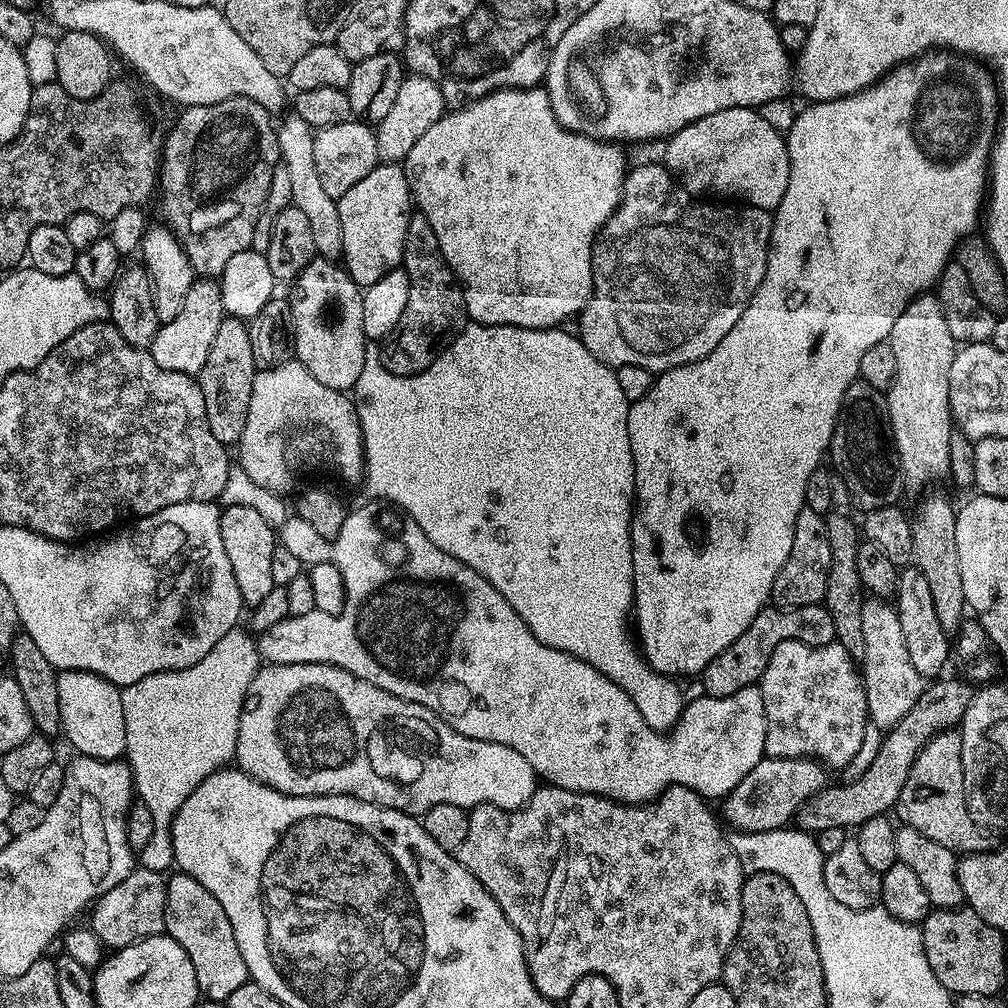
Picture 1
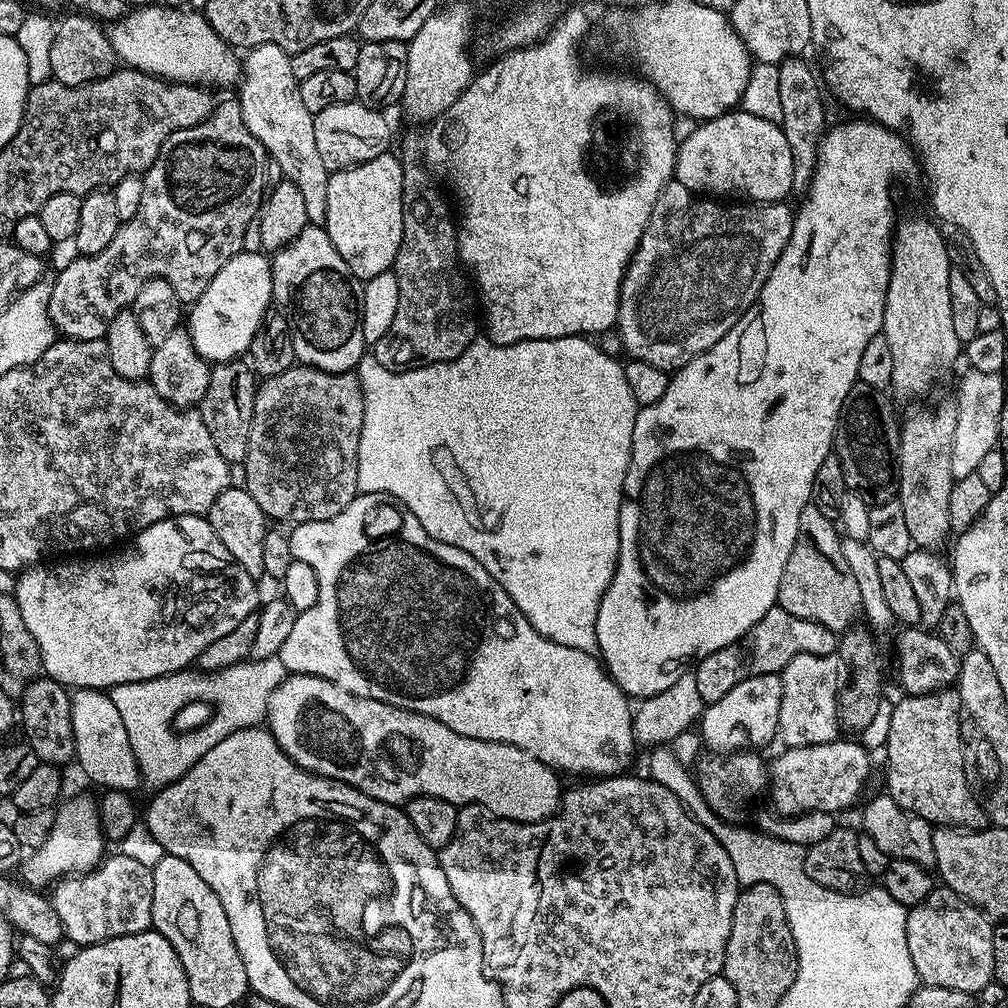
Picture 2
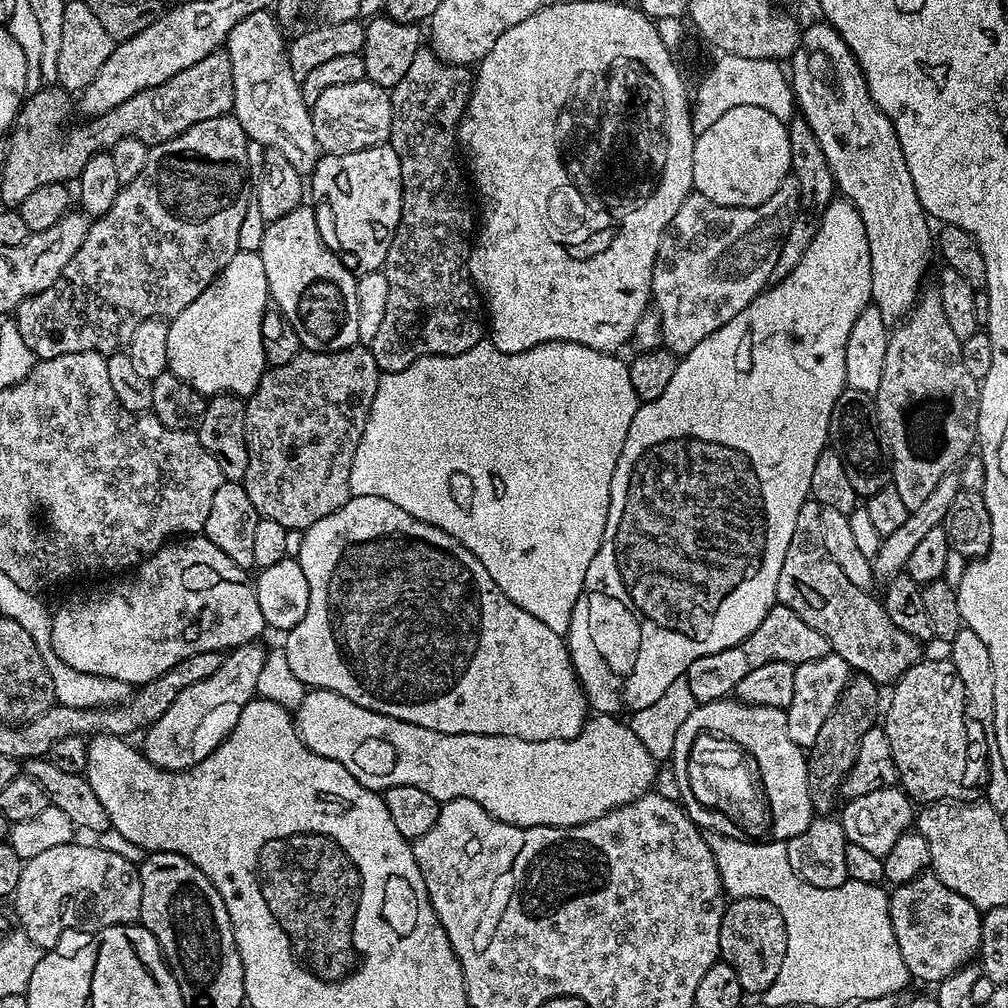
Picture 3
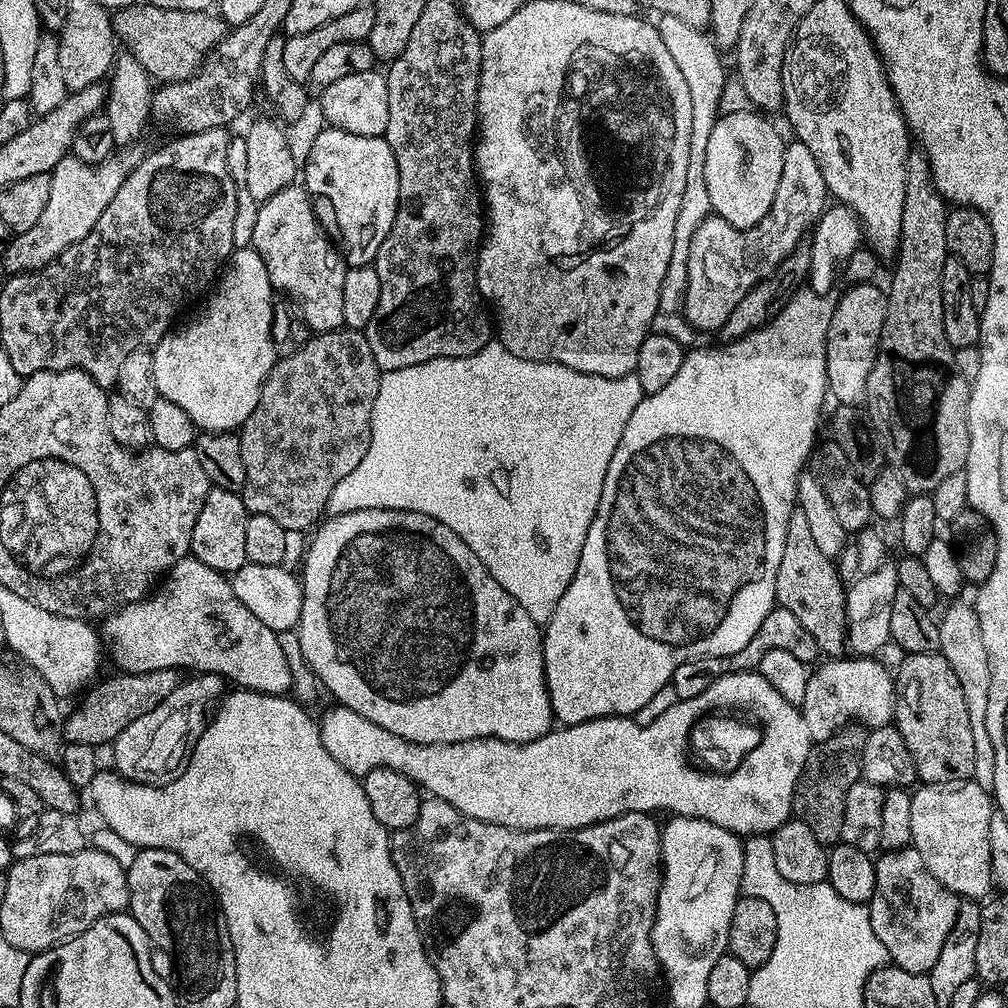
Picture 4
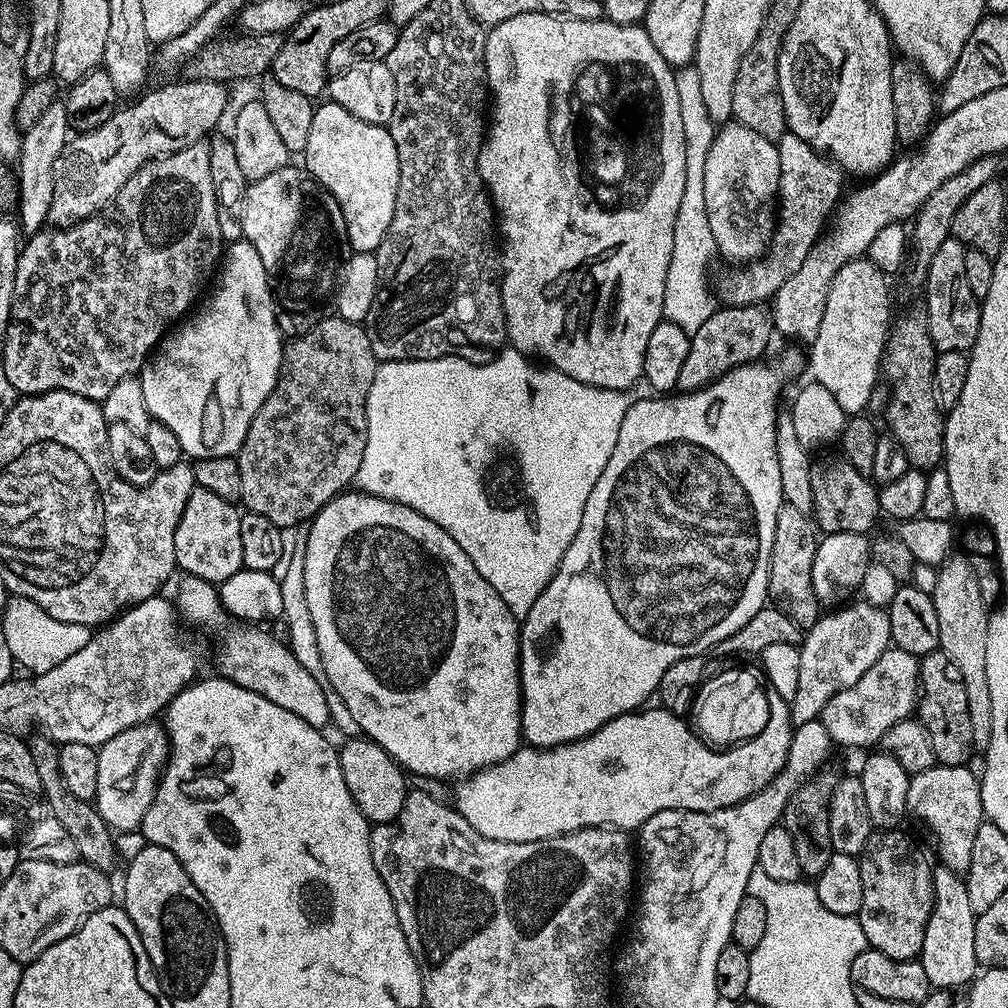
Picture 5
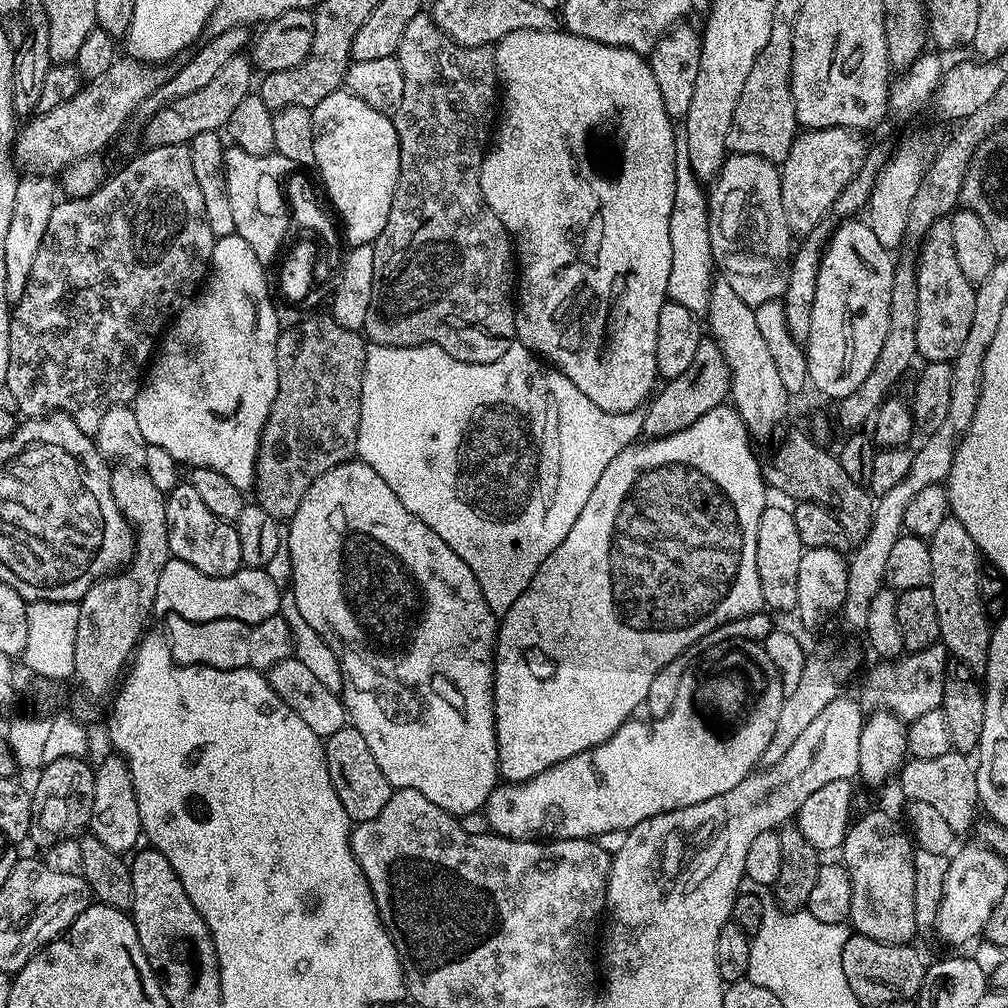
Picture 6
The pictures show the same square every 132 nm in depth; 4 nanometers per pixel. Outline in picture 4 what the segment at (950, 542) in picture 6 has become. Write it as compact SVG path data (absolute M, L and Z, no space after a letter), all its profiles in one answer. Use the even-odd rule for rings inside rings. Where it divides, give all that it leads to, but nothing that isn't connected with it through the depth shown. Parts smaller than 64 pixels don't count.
M952 602L948 609L944 612L944 617L939 617L938 623L940 626L940 650L941 656L946 658L946 662L950 662L950 670L954 670L954 675L958 678L958 686L962 686L962 694L966 694L966 714L970 714L970 730L974 733L974 752L975 752L975 766L976 770L972 775L972 779L975 780L978 786L982 786L982 790L986 790L988 793L992 793L994 790L994 742L990 742L990 730L986 730L986 702L990 698L990 658L986 654L986 642L982 642L982 626L978 622L978 614L975 607L971 603L968 604L954 604L958 602Z

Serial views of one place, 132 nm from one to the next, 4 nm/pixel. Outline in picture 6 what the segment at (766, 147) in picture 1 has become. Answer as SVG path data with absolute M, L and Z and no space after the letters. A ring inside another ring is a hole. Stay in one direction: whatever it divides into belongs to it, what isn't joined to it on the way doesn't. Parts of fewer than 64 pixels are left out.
M729 155L720 166L716 179L711 181L706 192L708 214L708 238L712 252L712 262L724 271L723 283L738 294L738 298L753 310L771 300L779 301L788 288L788 270L794 256L794 237L786 222L786 210L782 206L782 186L780 168L773 161L760 156Z

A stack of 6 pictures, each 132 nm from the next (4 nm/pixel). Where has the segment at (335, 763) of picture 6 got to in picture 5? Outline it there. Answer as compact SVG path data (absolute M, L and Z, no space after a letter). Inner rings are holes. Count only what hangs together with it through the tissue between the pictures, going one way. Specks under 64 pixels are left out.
M367 738L345 739L339 745L338 751L342 778L346 778L346 790L350 790L350 798L358 802L358 810L362 810L369 825L385 824L398 818L408 797L410 785L404 781L406 773L394 757L382 746Z

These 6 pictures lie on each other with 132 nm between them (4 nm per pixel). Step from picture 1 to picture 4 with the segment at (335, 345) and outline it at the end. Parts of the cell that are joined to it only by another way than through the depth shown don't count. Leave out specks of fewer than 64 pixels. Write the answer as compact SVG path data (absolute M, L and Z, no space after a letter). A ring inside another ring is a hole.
M299 183L291 184L288 188L278 190L274 198L263 201L252 220L250 231L252 234L251 247L266 262L266 274L270 278L273 289L277 293L296 301L300 312L306 318L308 327L313 333L332 332L335 328L345 327L343 320L343 280L346 265L341 253L330 241L324 237L320 224L316 221L316 212L312 209L313 197L307 188Z

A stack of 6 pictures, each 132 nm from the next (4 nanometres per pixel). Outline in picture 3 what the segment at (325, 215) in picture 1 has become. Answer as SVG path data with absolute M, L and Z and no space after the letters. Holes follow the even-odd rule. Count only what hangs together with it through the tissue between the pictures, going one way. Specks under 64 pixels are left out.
M268 10L247 15L246 18L242 18L242 22L238 22L238 26L234 26L234 30L230 30L226 51L234 74L232 112L244 133L248 135L249 141L282 154L286 157L286 162L290 162L290 166L294 166L294 170L298 170L301 176L308 178L316 169L316 161L320 159L322 153L314 138L314 122L310 106L302 98L300 81L294 78L294 70L290 70L286 36L284 40L283 35L285 36L285 33L277 24L275 15Z

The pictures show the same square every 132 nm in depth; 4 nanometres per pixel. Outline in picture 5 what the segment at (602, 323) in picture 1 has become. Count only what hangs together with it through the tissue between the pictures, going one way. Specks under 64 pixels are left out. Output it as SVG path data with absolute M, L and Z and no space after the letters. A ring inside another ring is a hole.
M785 131L776 141L776 149L780 163L780 190L772 242L759 260L743 270L732 266L729 272L722 273L717 280L715 277L715 295L728 306L771 301L779 287L798 270L811 248L820 240L834 209L842 200L840 191L844 188L846 176L840 165L815 152L809 144L802 142L802 138L789 131Z

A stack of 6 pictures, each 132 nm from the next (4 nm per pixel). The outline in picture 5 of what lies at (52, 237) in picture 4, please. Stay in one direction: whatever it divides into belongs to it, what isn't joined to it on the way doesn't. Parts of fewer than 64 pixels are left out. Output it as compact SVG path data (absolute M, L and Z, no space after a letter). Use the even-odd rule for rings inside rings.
M181 78L177 84L145 91L136 98L141 100L134 101L129 108L121 107L102 126L73 135L62 154L58 154L58 162L54 162L54 198L50 202L49 221L67 226L95 216L112 203L118 190L143 164L205 139L228 108L228 90L213 80Z

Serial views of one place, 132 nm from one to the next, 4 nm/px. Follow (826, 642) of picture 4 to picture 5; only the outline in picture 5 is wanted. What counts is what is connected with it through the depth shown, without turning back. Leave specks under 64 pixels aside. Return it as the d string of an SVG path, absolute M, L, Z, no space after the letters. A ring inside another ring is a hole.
M783 503L778 510L778 522L774 522L774 550L770 550L770 566L768 567L768 599L771 607L782 610L790 622L797 624L801 630L814 626L814 622L822 615L822 605L815 596L814 586L811 585L811 567L814 563L818 529L810 519L809 513Z

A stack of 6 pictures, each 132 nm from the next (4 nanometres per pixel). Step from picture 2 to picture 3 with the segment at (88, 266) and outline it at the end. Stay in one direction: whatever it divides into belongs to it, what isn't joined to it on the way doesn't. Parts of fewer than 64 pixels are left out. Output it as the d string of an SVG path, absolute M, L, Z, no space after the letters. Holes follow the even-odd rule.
M229 114L210 118L206 122L198 122L187 128L182 134L149 147L146 166L142 166L142 174L138 174L138 178L134 178L134 182L121 187L118 198L114 198L114 206L110 206L110 210L106 210L104 216L97 216L89 223L88 233L82 246L78 246L74 258L70 258L70 262L66 262L66 270L62 270L58 282L54 282L54 286L50 286L38 294L26 298L26 302L17 306L14 323L18 326L18 334L22 334L22 342L26 342L26 346L30 346L37 361L58 358L62 354L78 354L79 352L111 354L121 351L127 345L130 334L134 330L138 330L138 326L143 320L176 316L182 310L186 310L186 306L190 306L190 302L194 302L194 298L198 298L198 294L202 294L202 290L206 290L212 285L212 281L219 276L220 271L226 266L226 262L230 262L230 258L234 258L234 254L241 251L242 248L240 235L244 232L244 219L248 216L248 208L250 212L249 143L248 135L236 121L235 115Z

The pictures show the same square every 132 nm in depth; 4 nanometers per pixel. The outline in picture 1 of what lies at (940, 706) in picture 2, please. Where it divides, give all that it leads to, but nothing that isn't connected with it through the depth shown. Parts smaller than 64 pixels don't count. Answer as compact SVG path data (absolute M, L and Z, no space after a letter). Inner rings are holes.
M959 731L939 732L930 738L930 742L926 742L926 746L922 746L918 756L914 758L914 764L910 766L906 786L902 786L902 794L898 798L894 812L895 815L900 815L899 823L903 827L918 830L918 834L930 838L930 842L938 842L938 846L946 846L946 850L951 852L957 854L991 852L994 847L994 841L991 840L993 837L985 829L980 828L978 822L974 822L974 818L970 818L970 810L966 806L962 774L962 738Z

